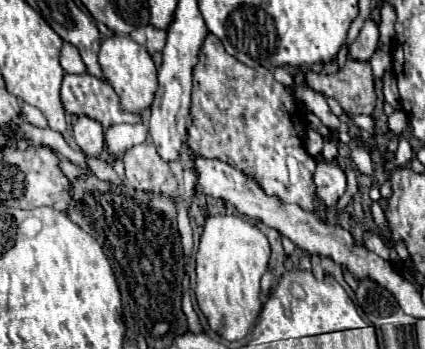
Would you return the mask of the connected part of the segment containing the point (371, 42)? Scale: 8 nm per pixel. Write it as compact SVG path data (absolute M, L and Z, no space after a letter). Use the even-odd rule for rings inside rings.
M372 18L364 20L364 26L358 34L358 38L350 44L350 56L354 60L370 60L372 54L376 52L376 44L378 44L378 26Z

